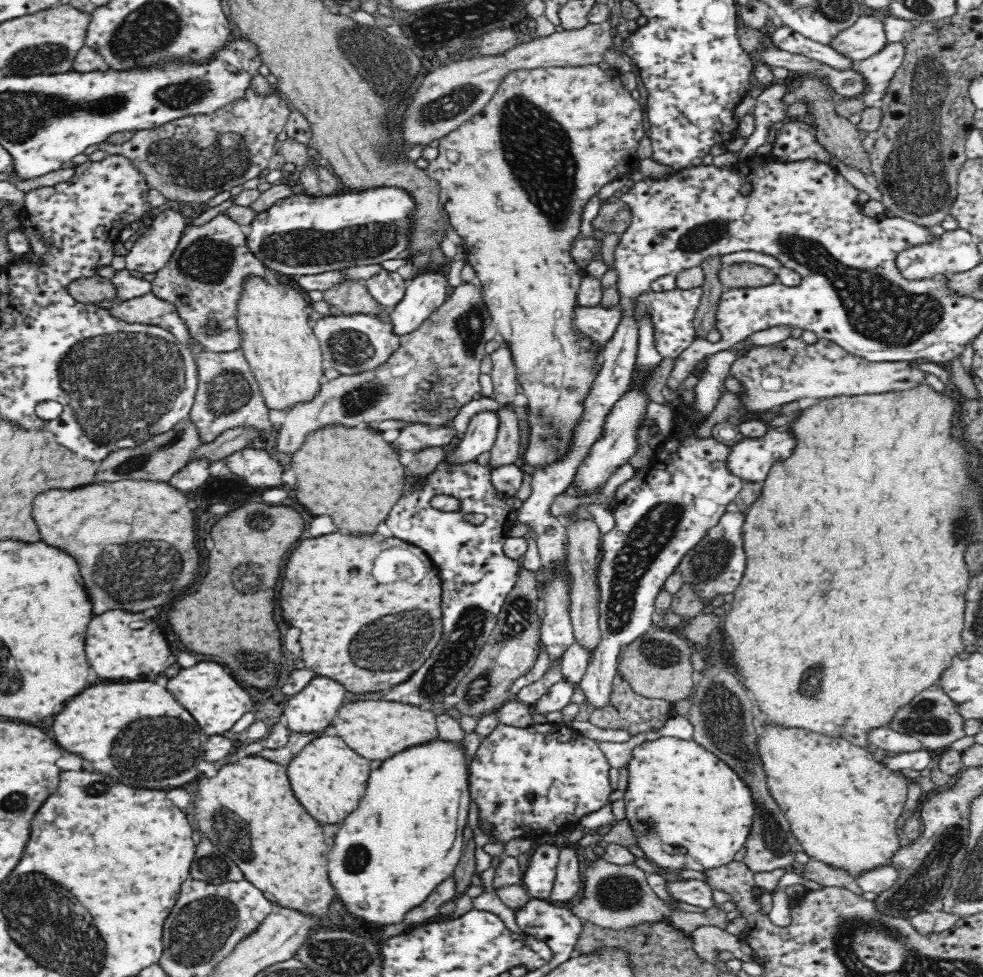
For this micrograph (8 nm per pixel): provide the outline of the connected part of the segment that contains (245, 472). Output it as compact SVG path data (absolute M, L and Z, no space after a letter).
M244 448L225 458L227 472L256 488L276 488L282 484L282 464L268 452Z

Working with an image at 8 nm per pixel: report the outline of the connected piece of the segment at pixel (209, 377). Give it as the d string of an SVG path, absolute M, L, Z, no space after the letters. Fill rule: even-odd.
M241 348L223 353L203 350L197 356L197 367L199 384L188 417L197 426L202 443L213 442L225 430L244 424L248 428L264 430L267 435L272 431L269 409Z

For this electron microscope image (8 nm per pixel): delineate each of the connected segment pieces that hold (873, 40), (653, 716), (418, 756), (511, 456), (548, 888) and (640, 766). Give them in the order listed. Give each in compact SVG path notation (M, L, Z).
M862 14L855 23L832 40L830 47L852 61L865 60L888 46L884 19Z
M617 675L612 680L612 692L610 692L610 700L606 706L602 708L596 708L589 716L589 721L598 726L598 728L612 728L612 730L626 730L632 736L640 734L640 732L646 732L650 728L661 729L666 720L668 720L672 714L673 703L660 700L650 699L636 694L630 686L628 680L622 676Z
M439 736L424 742L424 744L416 744L408 750L402 750L402 754L394 754L394 758L386 758L382 762L382 766L378 770L374 770L370 774L368 780L368 788L366 794L360 802L360 806L340 824L340 832L336 834L336 842L330 850L330 858L328 858L328 874L332 880L334 890L338 892L340 900L346 904L348 912L354 916L360 916L364 920L380 923L380 925L399 924L403 921L406 912L420 905L428 896L436 889L436 886L447 880L453 873L462 856L462 848L464 848L464 827L467 826L468 810L470 810L471 792L469 791L469 768L470 764L466 763L465 746L463 742L452 742L451 740L442 740Z
M504 408L496 412L500 419L494 447L490 450L490 464L493 468L502 464L515 463L520 454L519 417L511 410Z
M536 844L530 853L530 866L523 874L523 886L531 899L549 900L557 876L560 847Z
M660 736L636 745L628 760L628 782L623 798L627 819L639 847L658 866L672 871L690 869L702 872L733 862L736 852L744 846L750 834L754 818L754 802L748 786L736 776L734 770L692 739Z

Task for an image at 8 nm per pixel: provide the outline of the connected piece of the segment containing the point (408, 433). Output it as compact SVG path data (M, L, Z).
M414 423L400 432L394 448L404 448L406 451L418 453L431 447L450 445L456 436L456 429L452 426L432 427L423 423Z

